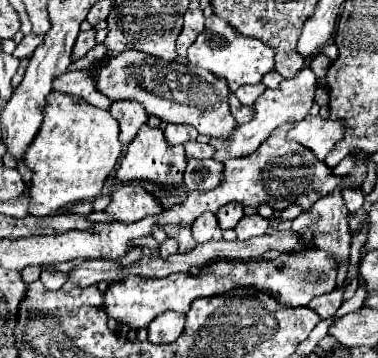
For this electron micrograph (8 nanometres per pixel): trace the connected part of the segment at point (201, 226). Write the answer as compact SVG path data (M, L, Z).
M203 213L201 217L195 219L193 223L193 239L197 243L207 243L213 239L221 239L223 231L217 223L217 217L213 213Z

